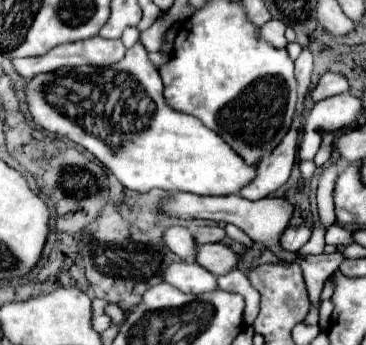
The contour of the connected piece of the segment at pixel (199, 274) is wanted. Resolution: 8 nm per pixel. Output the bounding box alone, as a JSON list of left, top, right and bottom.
[162,262,218,294]

